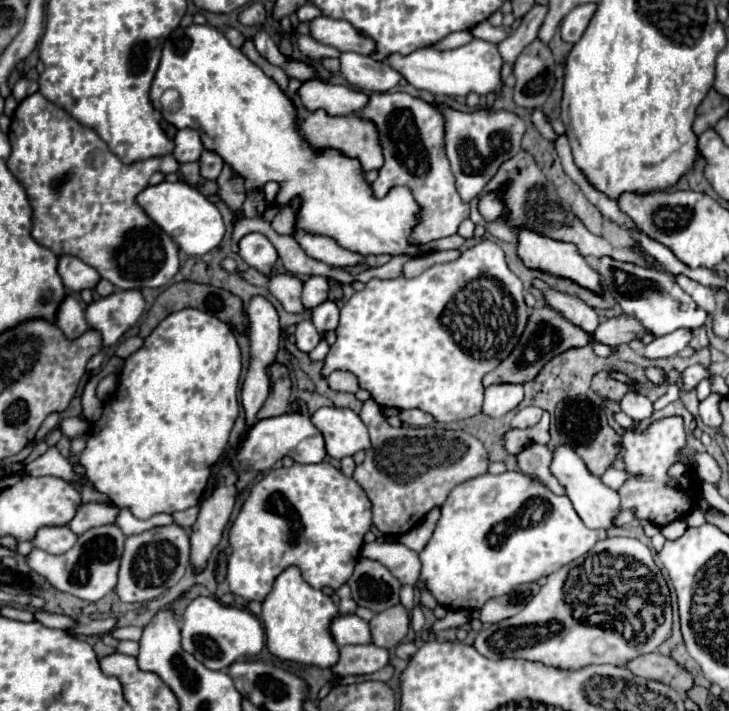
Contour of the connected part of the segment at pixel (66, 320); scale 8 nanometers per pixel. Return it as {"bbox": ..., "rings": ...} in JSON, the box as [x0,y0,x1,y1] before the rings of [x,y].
{"bbox":[56,296,88,338],"rings":[[[72,296],[64,298],[64,304],[60,304],[60,312],[56,312],[56,326],[68,336],[78,338],[88,330],[88,322],[84,318],[84,308],[78,300]]]}

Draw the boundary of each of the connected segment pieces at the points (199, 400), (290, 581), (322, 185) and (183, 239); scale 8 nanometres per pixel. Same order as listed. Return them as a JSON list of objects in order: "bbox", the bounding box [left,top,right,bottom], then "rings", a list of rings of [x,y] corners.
[{"bbox":[80,308,240,518],"rings":[[[184,308],[180,312],[172,312],[172,316],[166,316],[152,330],[152,334],[144,340],[142,348],[136,350],[130,358],[124,360],[124,368],[120,370],[118,378],[120,378],[120,384],[118,384],[114,396],[106,400],[102,418],[92,424],[88,436],[86,436],[86,448],[84,448],[84,452],[80,452],[80,466],[86,470],[88,480],[92,480],[94,488],[98,492],[104,492],[104,496],[108,496],[112,500],[112,504],[116,504],[120,508],[128,508],[136,518],[150,518],[150,516],[160,514],[160,512],[172,514],[172,512],[186,510],[186,508],[194,506],[198,502],[198,498],[202,496],[204,488],[206,488],[206,482],[208,482],[208,476],[210,476],[210,468],[222,456],[222,452],[224,452],[224,448],[228,444],[230,430],[232,430],[234,420],[238,418],[238,412],[240,412],[240,404],[238,404],[240,348],[238,348],[234,332],[230,330],[228,324],[224,324],[216,316],[200,312],[196,308]]]},{"bbox":[262,566,338,668],"rings":[[[292,566],[286,568],[272,584],[272,592],[262,600],[262,622],[264,622],[264,630],[266,630],[266,646],[268,650],[278,656],[280,660],[292,660],[292,662],[300,662],[300,664],[310,664],[310,666],[318,666],[318,668],[330,668],[338,662],[338,646],[334,644],[330,632],[328,632],[328,624],[330,620],[338,616],[338,608],[332,602],[330,596],[322,594],[320,590],[312,588],[304,578],[300,568]]]},{"bbox":[150,24,432,256],"rings":[[[192,24],[188,28],[178,28],[166,40],[162,60],[150,90],[150,98],[156,108],[162,92],[168,88],[176,88],[180,92],[182,108],[178,112],[162,112],[162,116],[176,128],[194,128],[196,124],[200,128],[204,148],[210,152],[220,152],[220,158],[234,170],[236,176],[244,180],[246,218],[262,216],[268,208],[268,200],[264,200],[264,196],[260,196],[256,188],[260,188],[260,184],[278,182],[280,192],[276,194],[276,206],[288,206],[288,202],[300,198],[294,228],[304,228],[304,232],[316,232],[316,236],[332,236],[336,244],[344,244],[344,248],[348,248],[350,252],[360,252],[360,256],[428,256],[432,252],[422,250],[422,244],[420,248],[416,248],[416,244],[408,244],[408,240],[412,240],[412,228],[416,228],[416,216],[420,216],[420,206],[416,204],[412,192],[408,192],[408,188],[390,188],[384,198],[376,198],[372,196],[372,182],[364,178],[360,160],[340,156],[340,152],[332,152],[332,148],[316,152],[298,130],[294,102],[270,76],[266,76],[238,48],[234,48],[218,28],[208,24]]]},{"bbox":[136,180,226,256],"rings":[[[164,180],[156,186],[148,186],[136,196],[136,204],[140,204],[144,212],[150,216],[150,220],[156,222],[178,244],[178,248],[190,256],[202,256],[218,248],[224,238],[226,226],[222,222],[218,208],[212,202],[208,202],[204,194],[200,194],[186,182]]]}]

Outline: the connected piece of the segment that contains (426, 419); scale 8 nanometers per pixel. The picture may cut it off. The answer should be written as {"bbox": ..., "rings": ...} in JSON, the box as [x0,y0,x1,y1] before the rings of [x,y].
{"bbox":[398,408,434,426],"rings":[[[414,408],[414,410],[400,410],[398,412],[398,418],[404,424],[408,424],[408,426],[430,426],[434,422],[434,418],[430,414],[422,412],[418,408]]]}

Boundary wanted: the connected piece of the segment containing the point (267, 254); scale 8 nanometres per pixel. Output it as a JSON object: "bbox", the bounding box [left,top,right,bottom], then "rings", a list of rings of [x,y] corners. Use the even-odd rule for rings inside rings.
{"bbox":[238,232,278,274],"rings":[[[250,232],[238,242],[238,246],[240,246],[238,254],[244,258],[244,262],[248,262],[252,268],[264,274],[270,274],[270,268],[278,258],[278,252],[264,234]]]}

